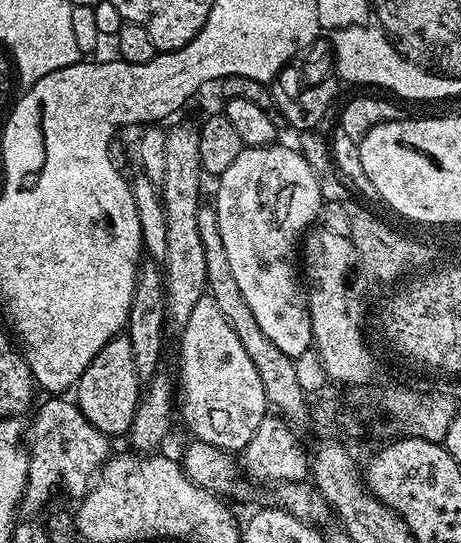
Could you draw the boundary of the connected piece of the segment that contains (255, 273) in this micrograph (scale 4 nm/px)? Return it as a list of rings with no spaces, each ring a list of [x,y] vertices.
[[[277,142],[268,145],[267,148],[244,147],[238,154],[238,158],[234,158],[234,162],[218,178],[217,184],[220,185],[216,188],[214,207],[218,214],[218,230],[222,234],[222,246],[226,246],[226,255],[228,255],[230,261],[230,274],[234,274],[234,278],[238,281],[238,290],[242,290],[242,298],[246,298],[246,306],[250,306],[254,319],[258,321],[258,326],[262,326],[262,334],[266,334],[266,338],[270,338],[270,342],[274,342],[274,346],[278,346],[278,350],[282,350],[282,354],[293,358],[301,358],[300,356],[304,356],[307,352],[310,352],[313,342],[312,323],[310,322],[310,314],[308,313],[308,297],[302,283],[301,273],[298,271],[298,245],[301,243],[305,233],[317,223],[318,217],[322,212],[322,199],[318,178],[315,177],[314,170],[310,168],[310,163],[307,162],[303,154],[295,147],[283,148],[282,144]]]

